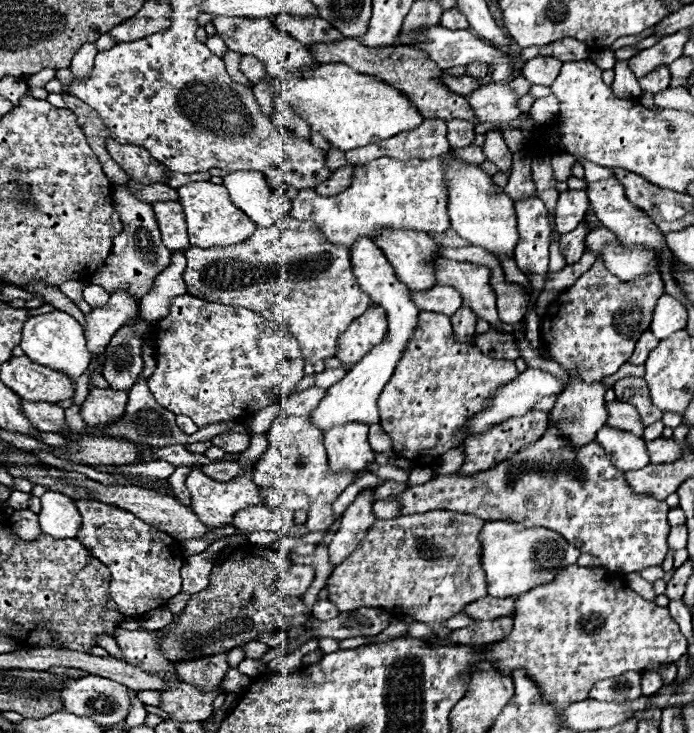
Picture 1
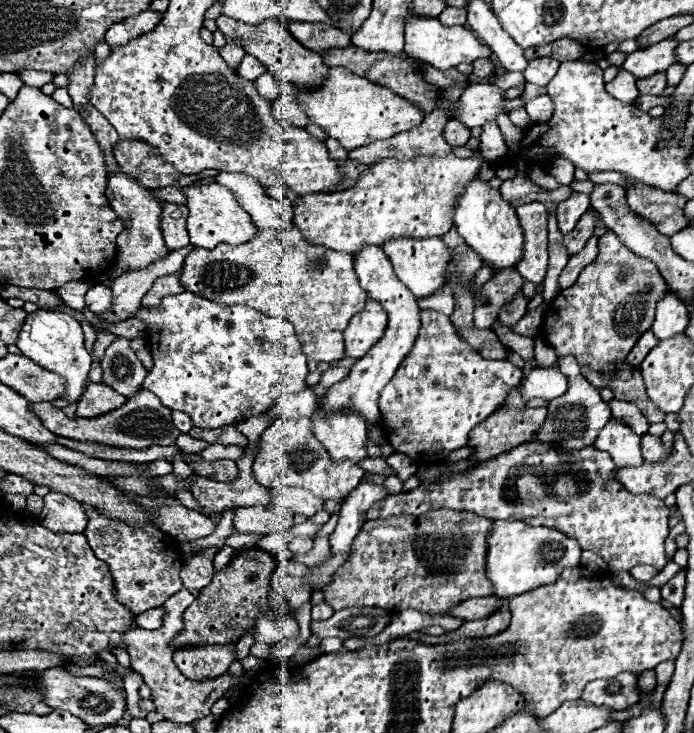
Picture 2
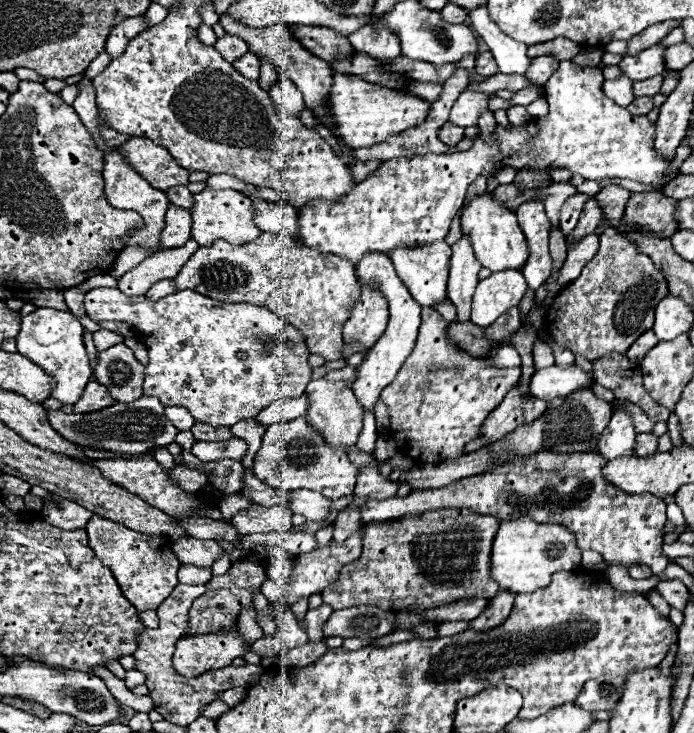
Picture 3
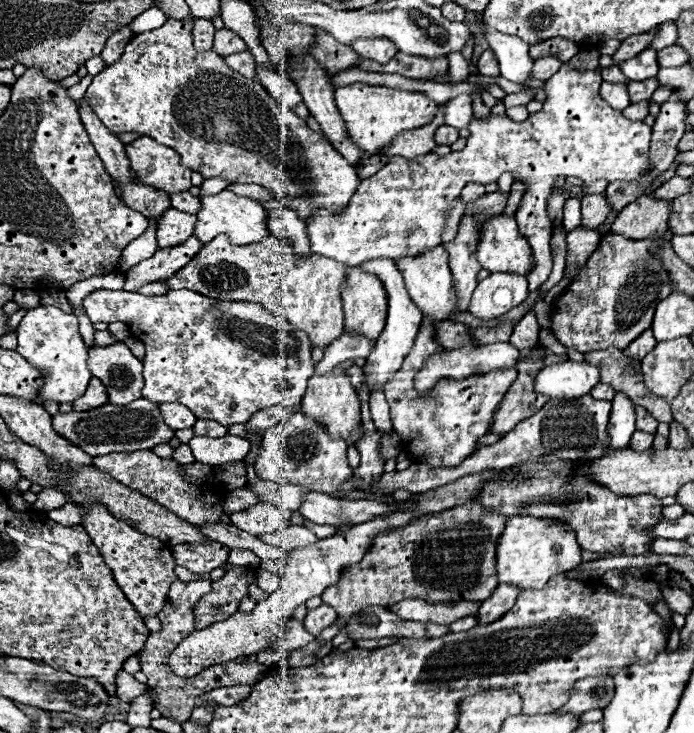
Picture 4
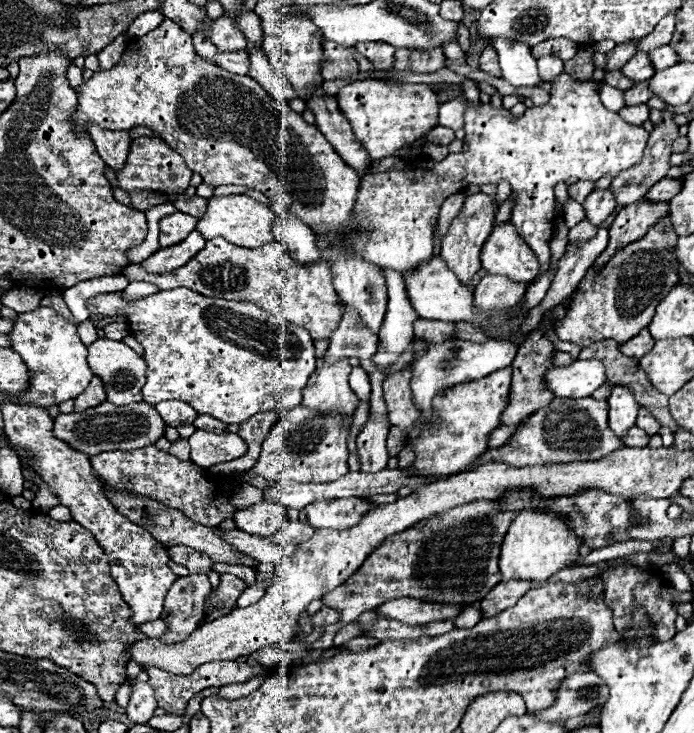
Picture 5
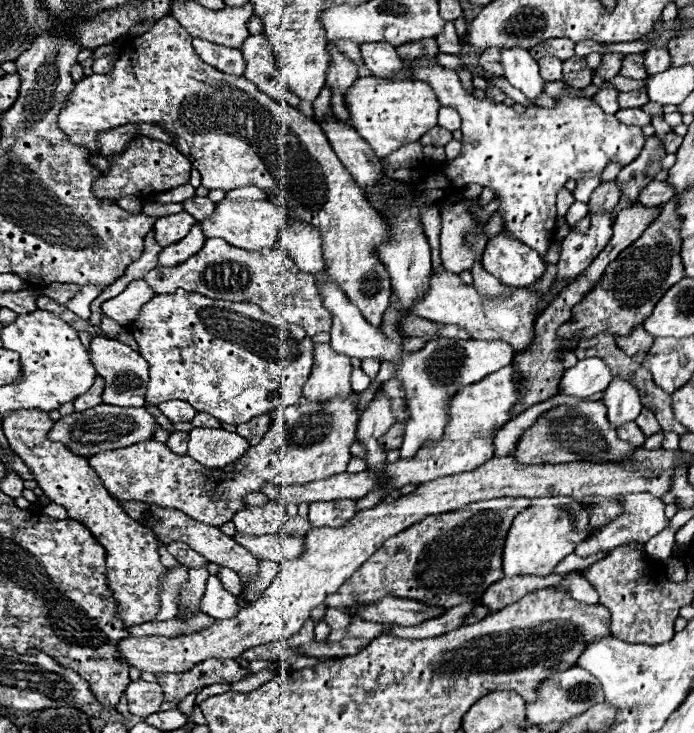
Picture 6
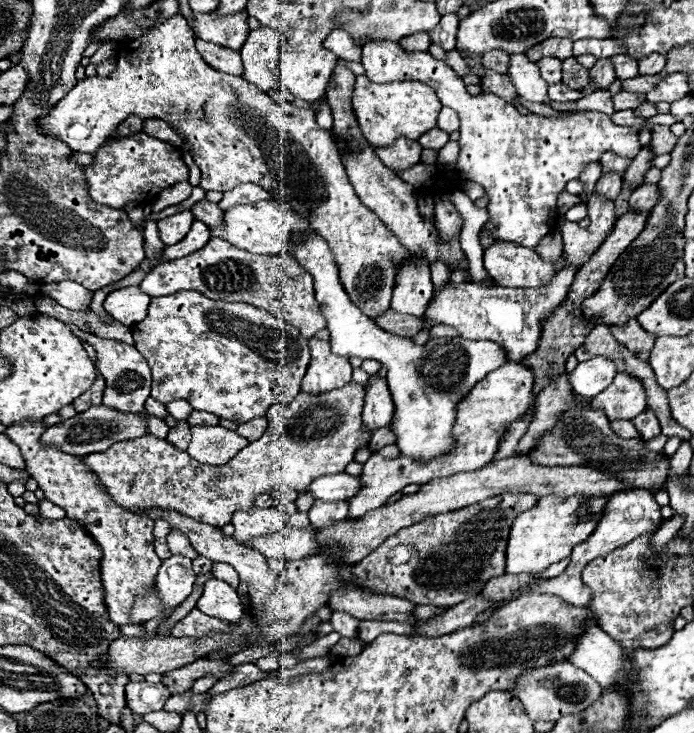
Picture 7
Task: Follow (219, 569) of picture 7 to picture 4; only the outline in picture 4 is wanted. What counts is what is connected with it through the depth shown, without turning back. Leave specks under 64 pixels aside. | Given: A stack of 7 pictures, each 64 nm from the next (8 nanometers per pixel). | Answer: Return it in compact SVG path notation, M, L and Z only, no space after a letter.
M242 566L228 570L220 580L212 582L212 590L196 604L194 630L204 630L204 626L212 626L212 622L230 618L238 610L242 598L248 596L248 588L254 582L256 570Z

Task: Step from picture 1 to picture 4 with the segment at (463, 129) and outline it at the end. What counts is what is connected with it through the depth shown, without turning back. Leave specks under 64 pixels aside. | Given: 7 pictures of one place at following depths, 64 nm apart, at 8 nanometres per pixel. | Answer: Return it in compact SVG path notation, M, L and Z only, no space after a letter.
M440 126L440 128L436 130L436 136L434 136L434 140L436 140L436 142L446 144L446 146L454 144L458 138L460 138L460 134L458 134L458 130L456 130L456 128L452 128L452 126Z

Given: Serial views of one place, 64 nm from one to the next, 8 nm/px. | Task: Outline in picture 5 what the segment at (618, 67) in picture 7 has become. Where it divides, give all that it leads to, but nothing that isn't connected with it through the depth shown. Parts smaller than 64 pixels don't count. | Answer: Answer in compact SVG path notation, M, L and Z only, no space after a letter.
M640 52L634 58L630 58L628 64L622 66L622 74L634 82L644 82L650 80L654 76L656 70L652 70L652 66L648 66L648 54Z

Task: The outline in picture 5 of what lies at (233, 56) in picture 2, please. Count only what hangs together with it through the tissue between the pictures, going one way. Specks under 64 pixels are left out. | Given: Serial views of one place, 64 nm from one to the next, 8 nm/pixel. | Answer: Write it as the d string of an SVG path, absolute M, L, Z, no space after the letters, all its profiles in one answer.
M222 16L218 22L210 22L210 40L218 50L244 50L246 38L240 30L236 30L234 22L226 16Z

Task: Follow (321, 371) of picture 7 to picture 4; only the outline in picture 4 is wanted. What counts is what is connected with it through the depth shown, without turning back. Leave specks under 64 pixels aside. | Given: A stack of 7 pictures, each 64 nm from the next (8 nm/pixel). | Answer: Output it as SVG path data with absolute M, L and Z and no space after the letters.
M334 368L324 376L312 376L308 380L308 388L302 398L302 412L324 424L332 438L348 440L350 434L360 426L360 400L342 368Z

